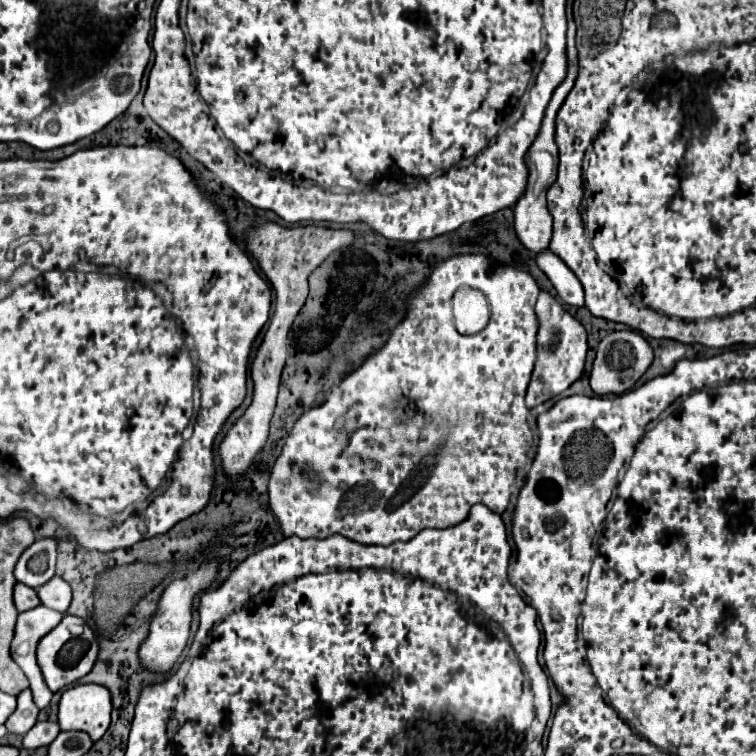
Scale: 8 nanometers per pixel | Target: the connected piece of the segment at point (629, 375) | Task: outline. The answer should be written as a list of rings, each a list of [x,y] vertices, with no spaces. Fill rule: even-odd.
[[[634,330],[612,332],[598,346],[596,360],[594,360],[592,372],[590,372],[590,386],[598,396],[624,394],[640,380],[640,376],[648,370],[652,360],[654,360],[654,352],[652,352],[650,344],[642,338],[642,334],[638,334]]]

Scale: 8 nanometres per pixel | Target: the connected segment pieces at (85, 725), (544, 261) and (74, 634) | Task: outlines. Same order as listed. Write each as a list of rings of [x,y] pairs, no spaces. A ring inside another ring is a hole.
[[[78,684],[68,688],[60,700],[60,730],[84,730],[100,740],[110,726],[112,694],[100,684]]]
[[[550,250],[542,252],[536,256],[536,264],[538,268],[548,276],[548,280],[552,282],[556,294],[560,296],[560,300],[568,306],[584,306],[584,290],[582,284],[576,280],[576,276],[570,272],[570,268],[560,262],[558,256],[554,256]]]
[[[66,616],[50,634],[46,634],[38,644],[38,664],[42,668],[44,680],[52,692],[58,692],[60,688],[80,680],[86,676],[100,652],[100,642],[96,632],[86,624],[86,620],[78,616]]]

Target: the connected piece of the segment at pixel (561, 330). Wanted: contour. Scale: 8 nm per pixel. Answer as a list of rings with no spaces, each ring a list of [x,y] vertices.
[[[540,292],[536,302],[536,314],[540,318],[538,330],[538,362],[526,392],[526,406],[536,408],[538,404],[552,400],[554,396],[562,394],[568,386],[572,386],[584,372],[586,364],[586,330],[584,326],[550,294]]]

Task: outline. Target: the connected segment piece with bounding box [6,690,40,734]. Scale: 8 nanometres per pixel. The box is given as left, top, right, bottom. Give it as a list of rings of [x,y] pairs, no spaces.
[[[24,690],[18,696],[18,708],[16,708],[16,712],[6,722],[8,732],[12,732],[12,734],[24,734],[24,732],[28,732],[38,722],[38,712],[40,710],[36,708],[36,704],[32,700],[32,692]]]

